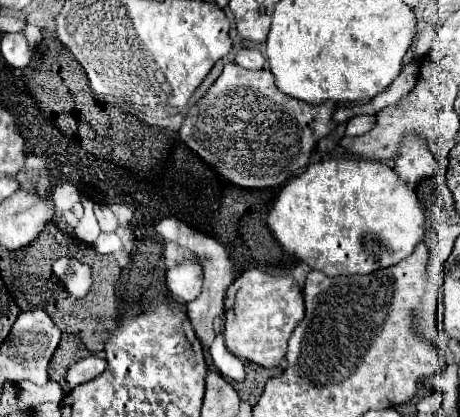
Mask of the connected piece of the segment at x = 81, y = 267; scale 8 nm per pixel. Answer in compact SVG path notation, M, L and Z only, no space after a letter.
M72 255L60 257L52 263L52 273L62 281L66 293L72 299L84 299L92 287L92 269L90 265L80 263Z

